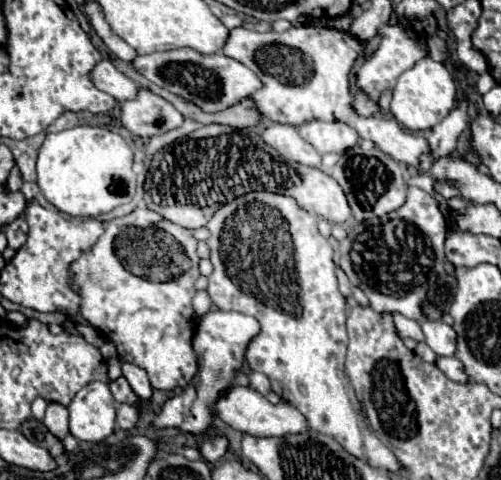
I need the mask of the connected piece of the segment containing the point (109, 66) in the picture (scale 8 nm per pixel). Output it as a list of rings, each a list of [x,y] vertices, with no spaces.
[[[101,59],[95,69],[91,69],[89,73],[93,85],[105,93],[109,93],[111,97],[115,97],[119,103],[125,99],[133,99],[137,97],[139,87],[125,77],[121,71],[115,69],[115,65],[109,59]]]

